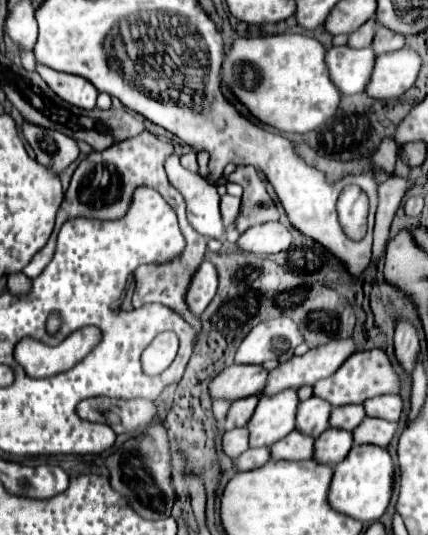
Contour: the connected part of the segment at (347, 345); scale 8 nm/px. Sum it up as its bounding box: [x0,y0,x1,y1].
[263,337,357,395]

